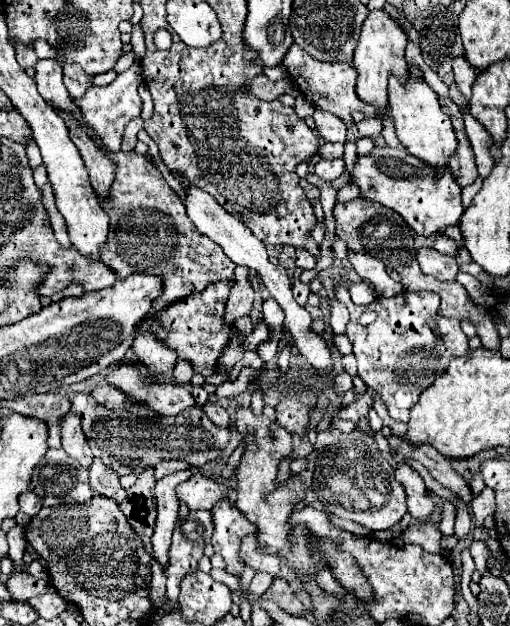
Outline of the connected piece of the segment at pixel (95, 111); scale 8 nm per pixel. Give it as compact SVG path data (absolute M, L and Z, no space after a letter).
M134 64L132 68L128 68L126 72L118 74L116 80L108 86L92 86L86 96L82 96L80 100L76 100L84 120L88 122L90 128L96 130L96 134L102 138L104 146L112 152L118 152L120 150L120 142L122 142L122 134L124 134L124 128L126 124L140 114L142 110L142 98L138 94L138 86L144 82L144 76L142 76L142 68L138 64Z

